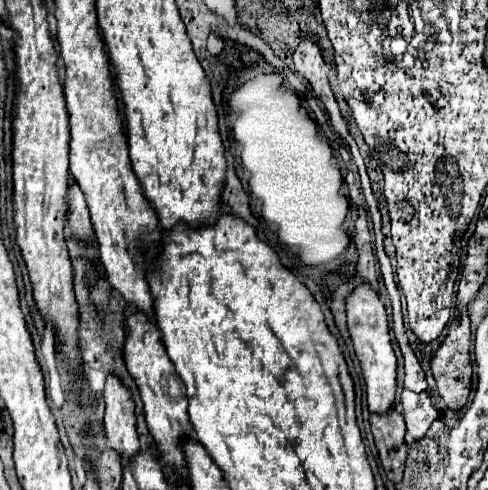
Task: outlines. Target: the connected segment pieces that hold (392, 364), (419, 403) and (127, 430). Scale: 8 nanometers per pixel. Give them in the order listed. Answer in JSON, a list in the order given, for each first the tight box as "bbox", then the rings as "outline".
[{"bbox":[346,284,396,414],"outline":[[[362,284],[358,286],[346,302],[346,312],[348,312],[348,330],[352,338],[352,346],[356,352],[356,358],[360,360],[362,376],[366,382],[366,398],[368,398],[368,410],[372,414],[386,414],[396,398],[396,354],[390,342],[390,332],[388,332],[388,316],[384,310],[384,304],[380,302],[378,294],[368,286]]]},{"bbox":[402,392,438,440],"outline":[[[402,392],[402,406],[404,406],[404,422],[406,422],[406,434],[412,440],[422,440],[428,432],[430,424],[438,418],[436,408],[430,402],[428,392]]]},{"bbox":[104,374,140,458],"outline":[[[108,374],[104,386],[104,428],[106,438],[114,450],[118,450],[124,458],[132,458],[140,450],[138,434],[136,434],[136,414],[132,392],[120,382],[118,376]]]}]

